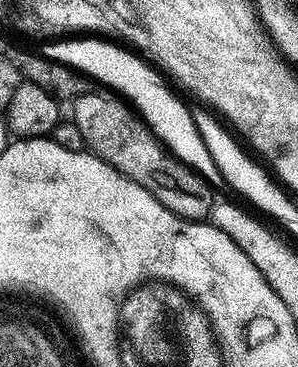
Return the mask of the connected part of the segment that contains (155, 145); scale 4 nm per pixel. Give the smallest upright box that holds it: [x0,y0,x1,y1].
[70,89,214,221]

